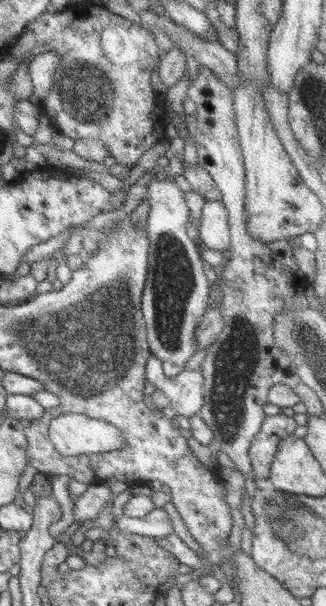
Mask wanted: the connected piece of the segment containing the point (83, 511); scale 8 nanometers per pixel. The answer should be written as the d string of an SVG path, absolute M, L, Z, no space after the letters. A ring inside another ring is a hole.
M107 483L89 485L79 497L73 500L73 519L82 523L85 519L94 519L97 513L110 501L112 492Z

